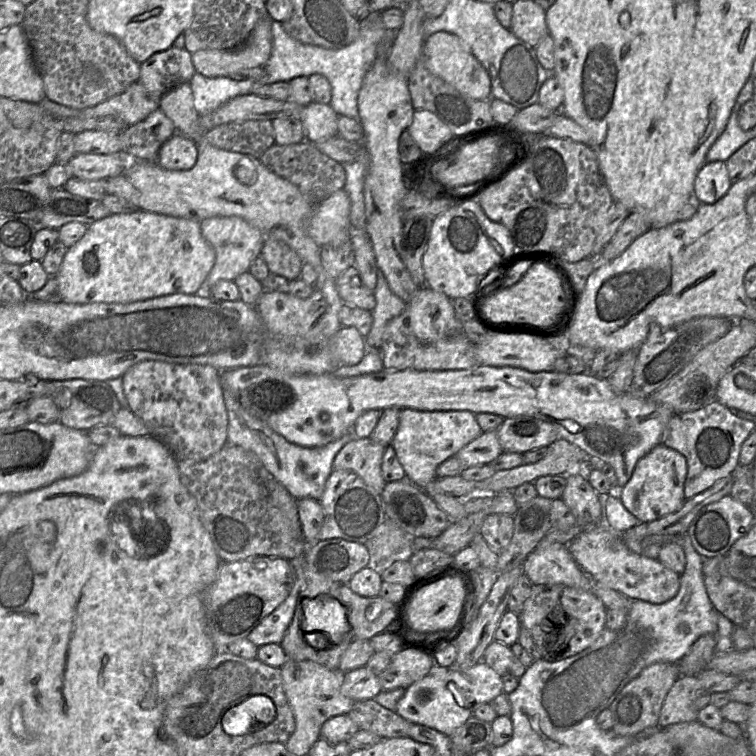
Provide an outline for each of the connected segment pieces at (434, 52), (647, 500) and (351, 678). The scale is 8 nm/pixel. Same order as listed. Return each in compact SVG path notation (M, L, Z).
M447 31L431 34L425 39L423 57L426 67L433 74L441 77L462 94L476 100L491 98L491 78L488 71L457 35Z
M661 442L638 460L631 478L618 489L617 494L625 508L641 523L658 520L682 508L686 500L684 484L687 470L685 456Z
M366 666L343 675L341 693L355 702L373 699L381 691L379 677Z

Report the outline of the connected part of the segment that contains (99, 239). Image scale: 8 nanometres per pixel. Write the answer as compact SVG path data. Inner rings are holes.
M144 210L110 214L88 225L84 236L68 248L54 276L63 302L71 304L131 303L170 294L204 292L215 251L204 239L199 220Z

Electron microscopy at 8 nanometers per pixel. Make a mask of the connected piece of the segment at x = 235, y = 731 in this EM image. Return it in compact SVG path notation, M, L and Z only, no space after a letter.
M255 694L228 708L222 725L227 734L237 736L263 727L275 717L276 707L272 699L263 694Z

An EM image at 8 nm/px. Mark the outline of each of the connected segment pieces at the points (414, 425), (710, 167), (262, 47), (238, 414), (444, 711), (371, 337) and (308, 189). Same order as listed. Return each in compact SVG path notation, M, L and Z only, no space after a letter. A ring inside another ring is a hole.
M404 408L400 410L399 425L390 446L404 468L406 479L425 490L437 478L437 467L455 456L482 432L475 414L470 411L419 411Z
M725 161L705 162L696 175L693 195L702 203L713 204L726 195L732 184Z
M266 15L255 26L243 45L232 50L198 50L192 63L206 77L230 77L246 69L263 67L272 50L272 22Z
M223 391L223 396L228 416L227 442L254 453L265 469L287 489L293 498L320 500L326 481L333 471L336 455L345 444L356 439L355 435L348 433L322 447L298 446L287 441L262 420L248 413L229 391Z
M483 661L467 670L457 670L434 665L432 671L421 680L405 688L404 695L398 701L395 712L406 720L433 728L448 737L463 725L477 705L489 704L503 692L503 678Z
M379 269L374 296L376 305L371 311L373 323L365 341L367 348L380 349L386 325L404 311L406 303L390 290L384 275Z
M307 139L288 145L273 144L259 159L270 171L297 186L301 194L313 205L319 204L345 185L346 174L343 165L323 154L315 143Z

